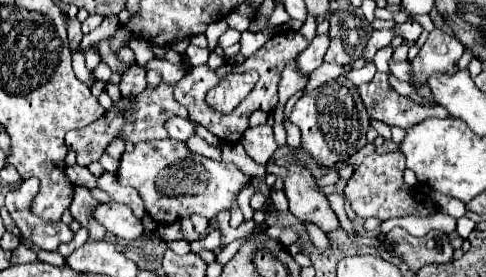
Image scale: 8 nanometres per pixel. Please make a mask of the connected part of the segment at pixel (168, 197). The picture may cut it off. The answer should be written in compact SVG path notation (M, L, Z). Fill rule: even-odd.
M161 139L137 143L131 153L125 151L119 161L117 181L121 185L137 189L153 221L157 225L165 225L187 219L191 215L211 219L215 213L229 209L239 189L251 179L231 163L207 159L189 151L183 143L177 143L173 139Z

